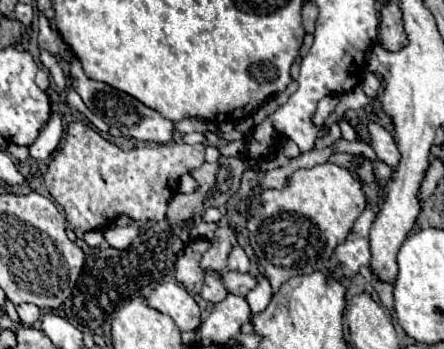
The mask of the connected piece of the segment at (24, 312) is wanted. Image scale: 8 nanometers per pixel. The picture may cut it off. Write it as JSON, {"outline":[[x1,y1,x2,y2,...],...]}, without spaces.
{"outline":[[29,303,19,305,19,307,17,307,17,313,19,313,21,323,27,325,27,327,31,327,31,325,39,319,39,315,41,315,41,311,39,311,35,305,29,305]]}

